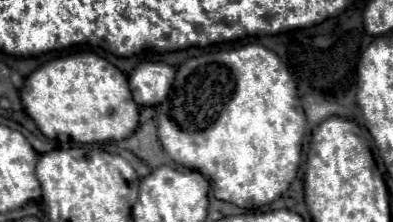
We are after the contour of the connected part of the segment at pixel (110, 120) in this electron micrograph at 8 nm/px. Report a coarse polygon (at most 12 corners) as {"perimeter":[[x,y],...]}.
{"perimeter":[[91,52],[27,76],[19,96],[47,138],[133,134],[127,76]]}

